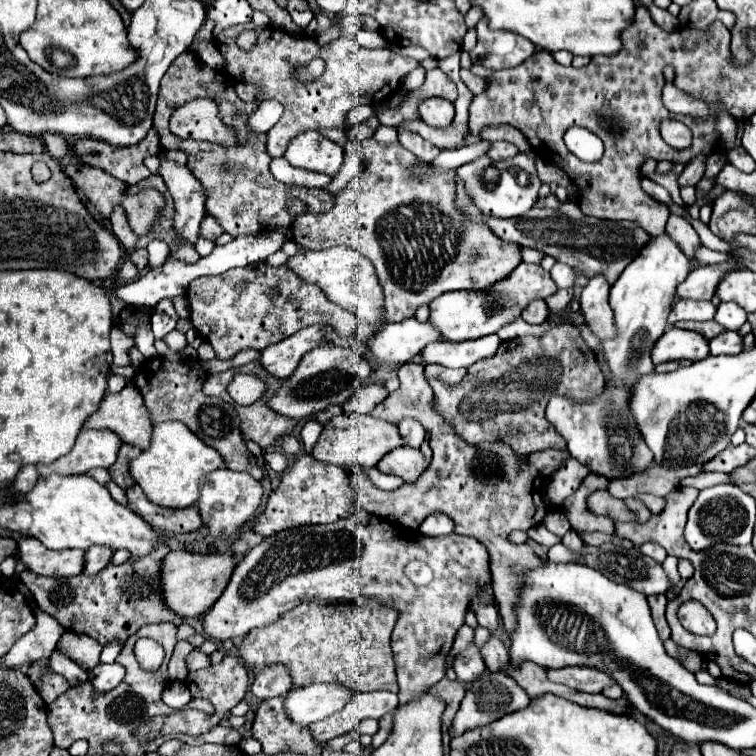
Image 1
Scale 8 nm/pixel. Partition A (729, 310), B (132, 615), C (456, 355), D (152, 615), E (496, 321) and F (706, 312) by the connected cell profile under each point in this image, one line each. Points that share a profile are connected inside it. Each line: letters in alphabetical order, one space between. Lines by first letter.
A
B D
C
E
F

